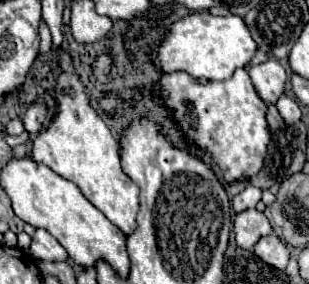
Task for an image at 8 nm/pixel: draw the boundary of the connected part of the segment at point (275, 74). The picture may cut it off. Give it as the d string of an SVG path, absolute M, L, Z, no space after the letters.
M269 58L267 62L261 62L257 66L251 66L249 76L253 80L257 94L265 104L275 104L277 98L283 94L287 74L285 74L285 68L275 58Z

